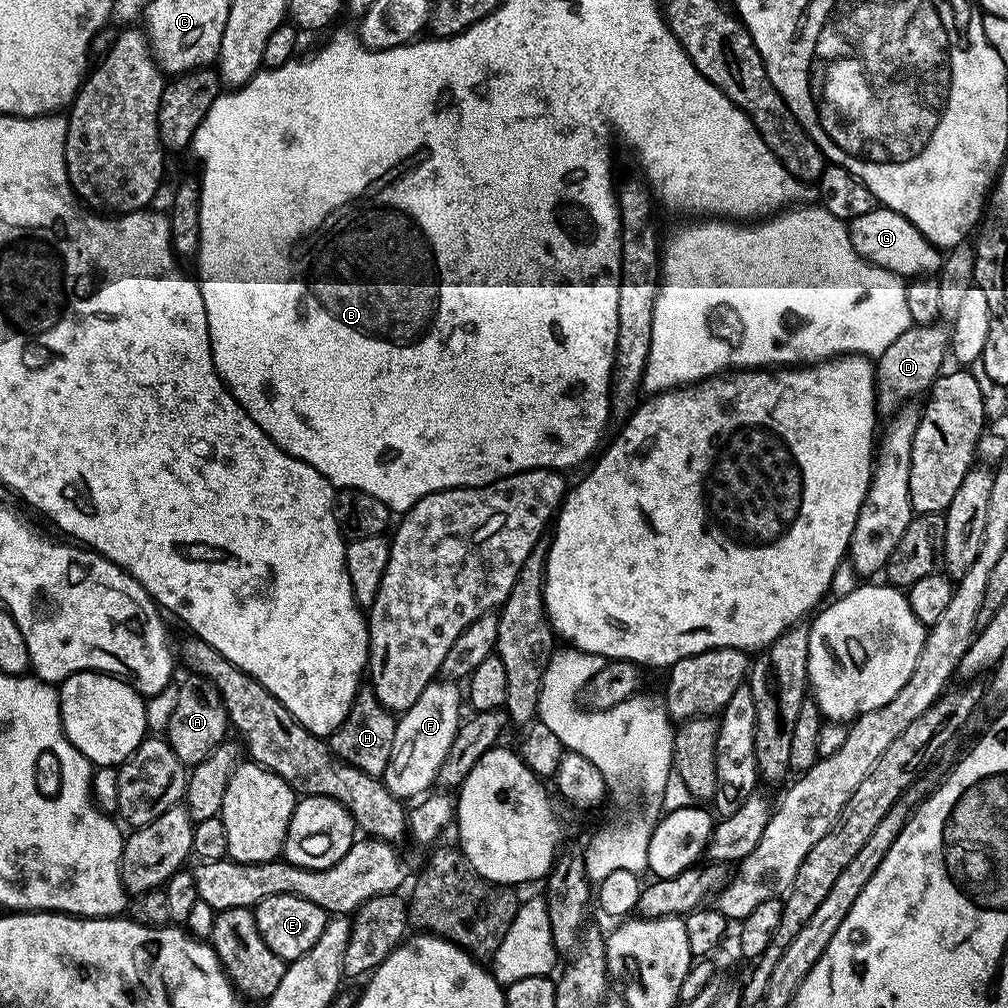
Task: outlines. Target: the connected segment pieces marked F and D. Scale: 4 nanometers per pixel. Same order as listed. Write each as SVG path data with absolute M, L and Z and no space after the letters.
M437 678L422 690L410 710L399 713L394 746L390 746L390 762L386 762L382 779L386 790L401 802L408 802L411 796L423 797L436 784L436 774L446 754L450 754L450 742L454 742L454 734L460 729L460 704L462 708L461 685L454 680Z
M943 323L917 324L908 328L875 361L876 407L881 413L893 414L905 404L923 397L931 389L950 356L950 332Z

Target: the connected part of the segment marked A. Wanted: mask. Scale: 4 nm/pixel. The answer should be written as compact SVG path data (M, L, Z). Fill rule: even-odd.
M188 674L184 681L179 681L178 698L170 713L166 739L170 750L178 754L180 761L186 766L202 762L215 748L225 743L227 732L230 732L230 725L219 690L205 676Z

